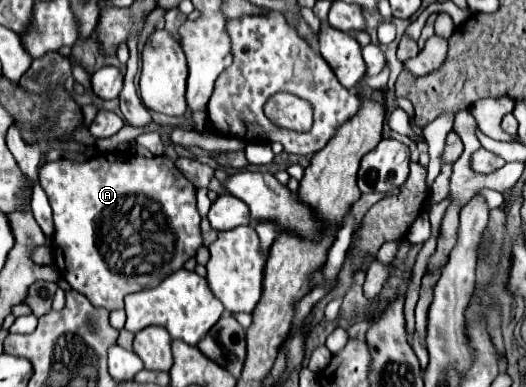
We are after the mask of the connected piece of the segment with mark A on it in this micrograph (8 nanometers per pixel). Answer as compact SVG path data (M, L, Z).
M109 153L87 161L59 159L45 163L39 179L55 219L55 265L59 269L59 259L65 261L63 279L83 293L93 307L105 307L107 311L123 309L125 295L157 287L167 275L183 269L185 261L195 257L203 245L195 187L165 155L143 159L131 153Z

